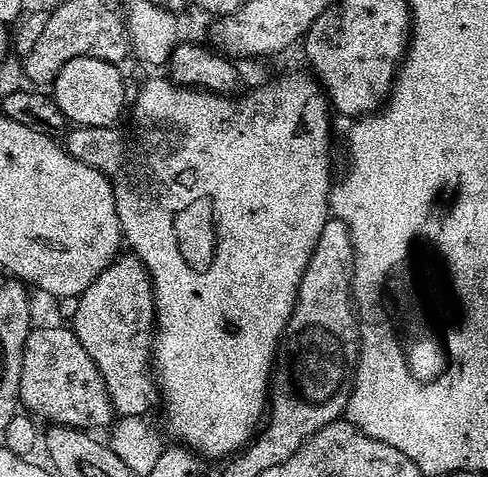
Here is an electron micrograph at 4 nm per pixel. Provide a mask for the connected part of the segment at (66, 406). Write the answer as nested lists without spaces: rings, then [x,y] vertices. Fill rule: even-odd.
[[[67,325],[39,326],[29,330],[26,336],[19,405],[29,415],[45,418],[48,424],[74,426],[85,432],[96,432],[99,426],[111,427],[112,401],[90,352],[82,348],[82,340]]]

